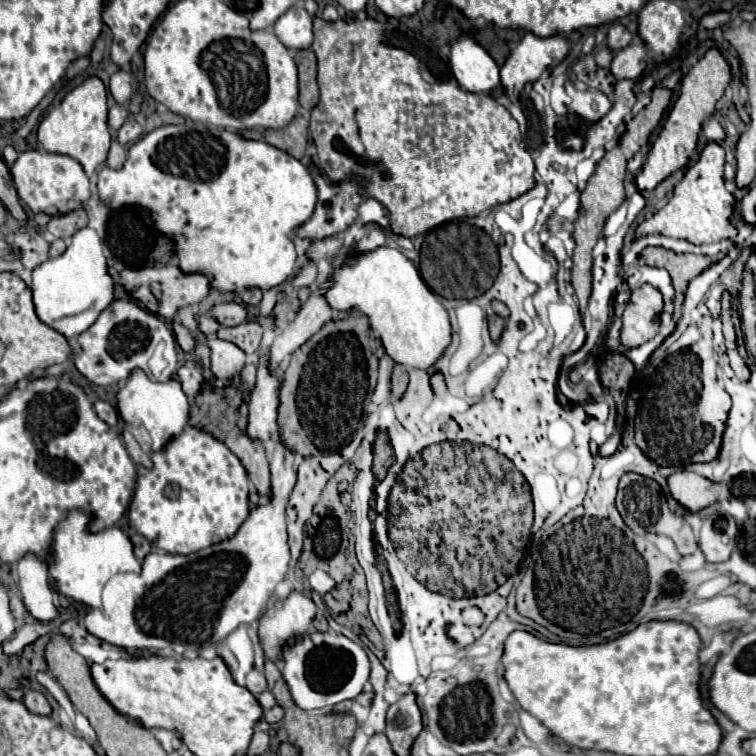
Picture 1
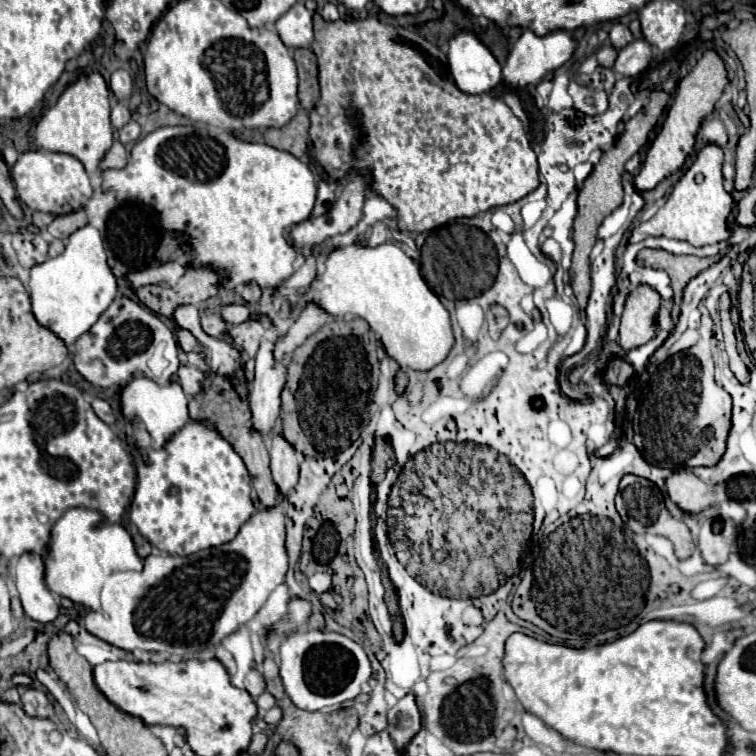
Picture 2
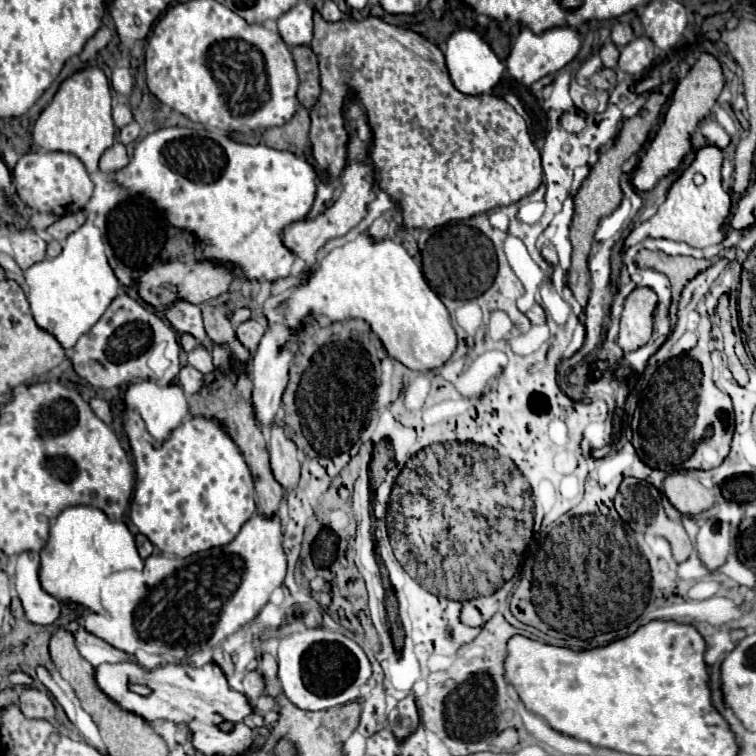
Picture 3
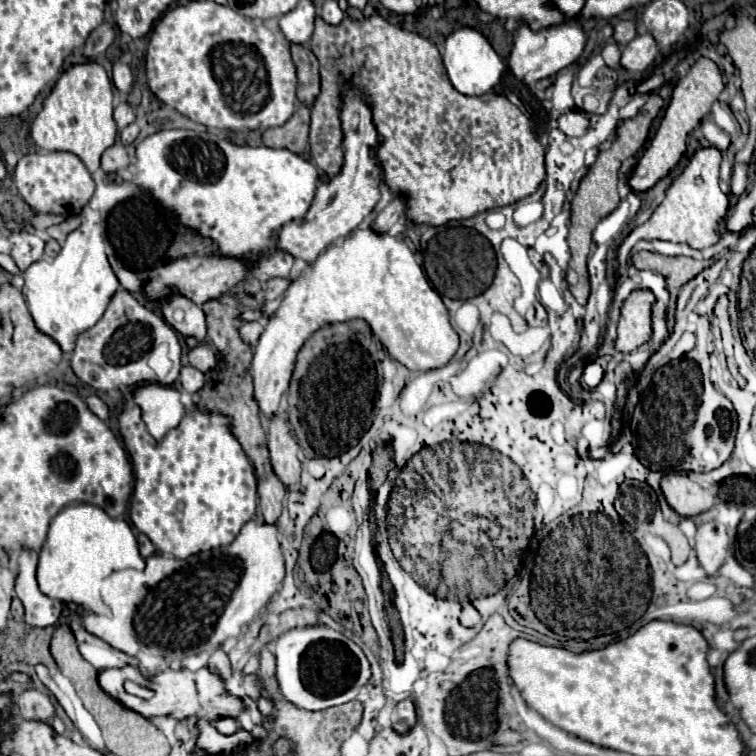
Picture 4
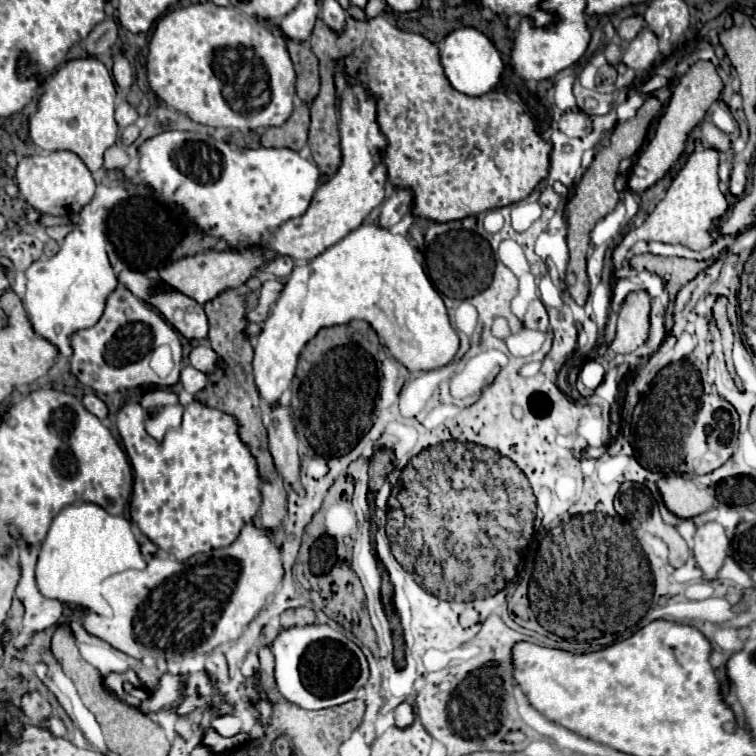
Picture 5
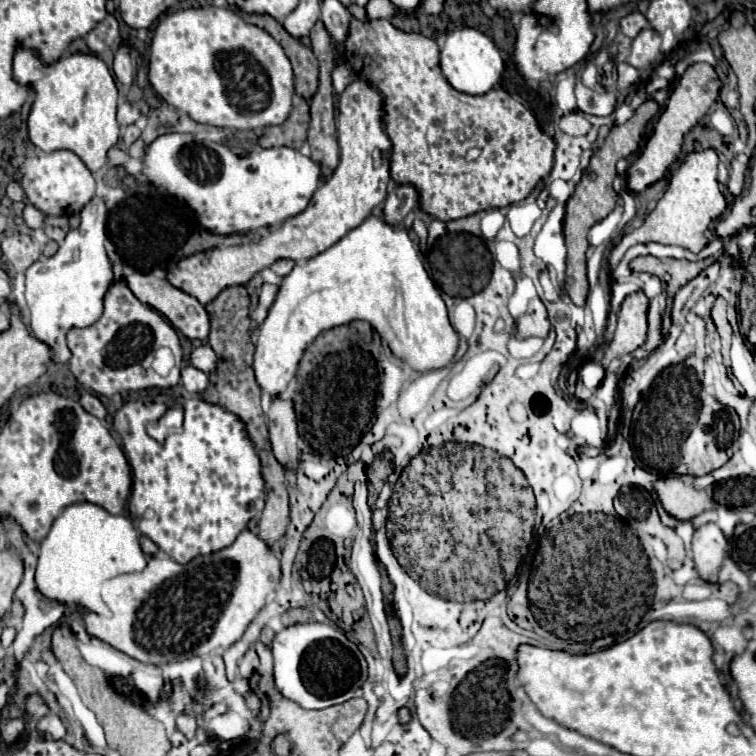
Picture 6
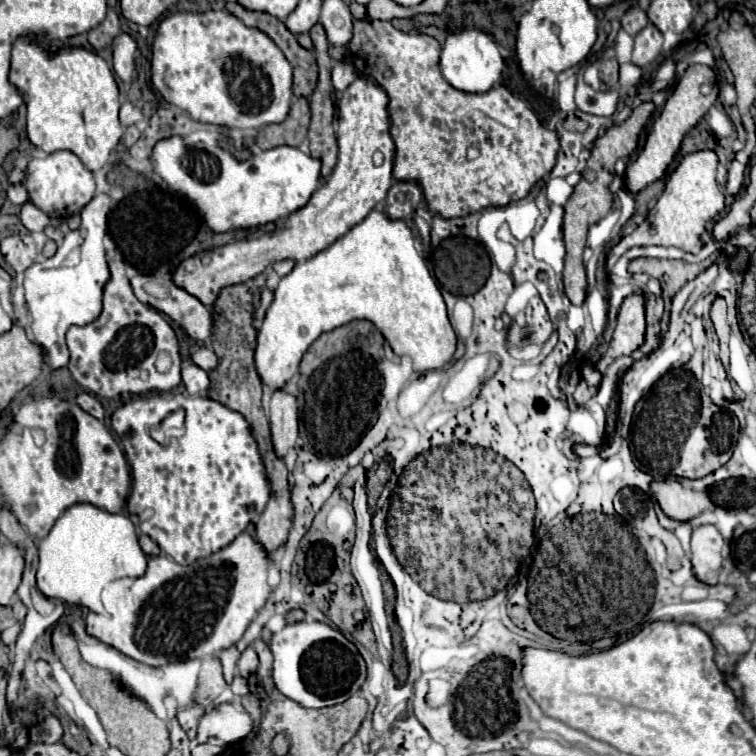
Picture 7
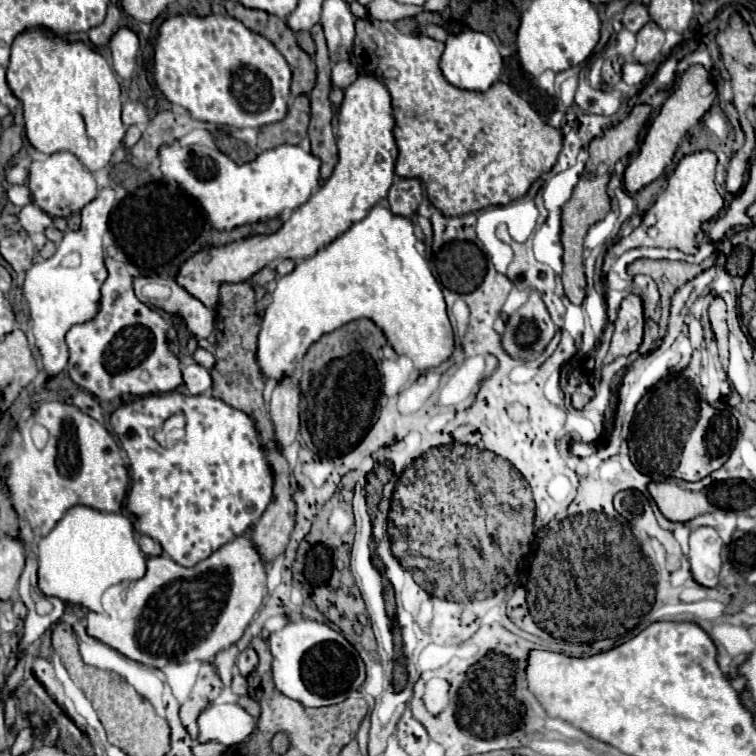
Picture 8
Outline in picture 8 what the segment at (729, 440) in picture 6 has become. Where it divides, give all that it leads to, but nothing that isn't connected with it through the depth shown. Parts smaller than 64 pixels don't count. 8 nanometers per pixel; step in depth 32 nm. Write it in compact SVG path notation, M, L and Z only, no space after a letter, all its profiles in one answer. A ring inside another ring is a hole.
M684 370L670 372L660 378L636 404L628 436L630 460L654 482L666 478L696 482L718 470L730 458L736 432L738 422L730 410L710 406Z

